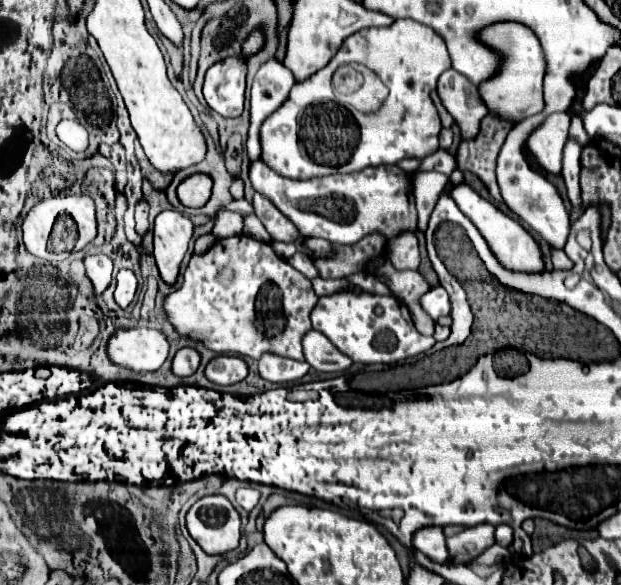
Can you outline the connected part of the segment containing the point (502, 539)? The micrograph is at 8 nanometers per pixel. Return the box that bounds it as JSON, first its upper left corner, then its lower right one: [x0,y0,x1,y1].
[495,526,513,546]

